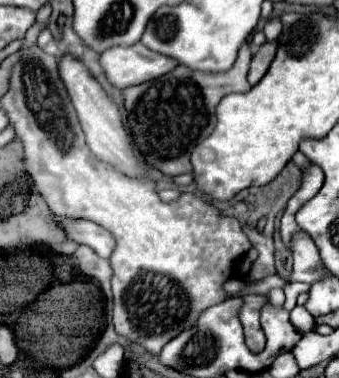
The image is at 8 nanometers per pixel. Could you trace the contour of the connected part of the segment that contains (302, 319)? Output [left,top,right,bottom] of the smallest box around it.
[291,305,315,331]

